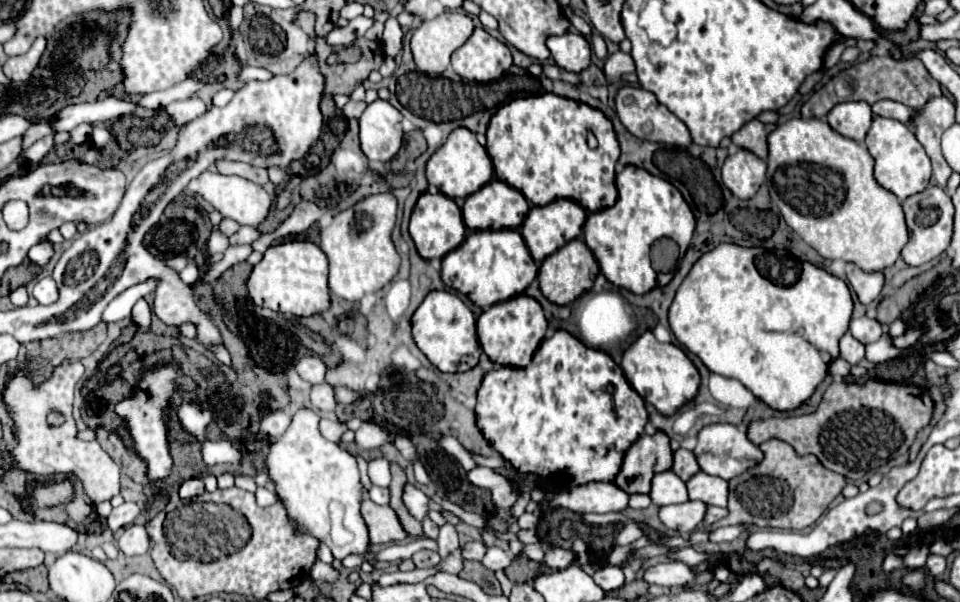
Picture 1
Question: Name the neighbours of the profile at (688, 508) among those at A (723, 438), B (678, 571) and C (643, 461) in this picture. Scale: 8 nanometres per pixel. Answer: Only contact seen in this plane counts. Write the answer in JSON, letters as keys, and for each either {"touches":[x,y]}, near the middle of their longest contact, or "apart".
{"A":"apart","B":"apart","C":"apart"}

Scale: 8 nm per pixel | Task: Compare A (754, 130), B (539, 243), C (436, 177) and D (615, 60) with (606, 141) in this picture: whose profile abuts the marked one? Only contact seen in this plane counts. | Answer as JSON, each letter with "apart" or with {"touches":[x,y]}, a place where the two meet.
{"A":"apart","B":{"touches":[562,198]},"C":{"touches":[491,160]},"D":"apart"}

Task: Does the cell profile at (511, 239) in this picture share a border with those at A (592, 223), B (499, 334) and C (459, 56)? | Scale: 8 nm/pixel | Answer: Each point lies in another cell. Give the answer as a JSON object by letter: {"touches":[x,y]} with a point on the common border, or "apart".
{"A":"apart","B":{"touches":[503,300]},"C":"apart"}

